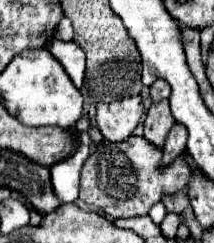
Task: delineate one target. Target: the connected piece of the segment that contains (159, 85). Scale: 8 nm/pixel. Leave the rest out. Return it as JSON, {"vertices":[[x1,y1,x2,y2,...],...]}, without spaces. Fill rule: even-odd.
{"vertices":[[159,79,159,81,155,81,155,83,151,85,151,101,153,101,153,103,167,99,169,93,171,93,171,87,169,87,169,83,163,81,163,79]]}

